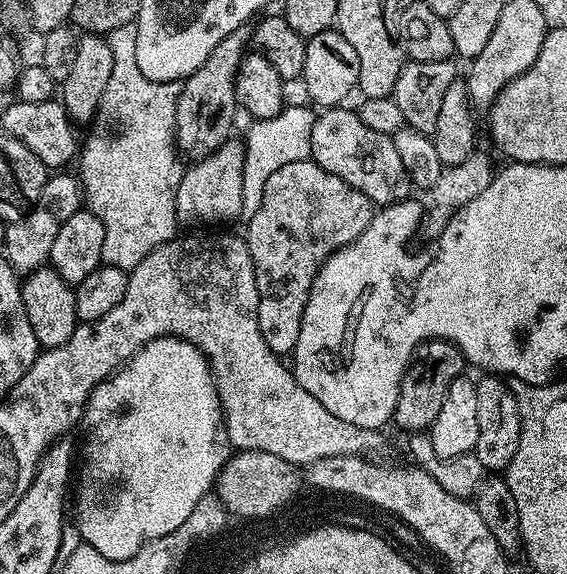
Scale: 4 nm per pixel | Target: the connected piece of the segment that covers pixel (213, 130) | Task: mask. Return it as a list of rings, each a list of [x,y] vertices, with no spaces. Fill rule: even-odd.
[[[249,25],[232,31],[204,60],[204,64],[196,73],[182,82],[182,91],[176,104],[176,124],[174,125],[174,141],[176,149],[183,159],[199,160],[220,149],[231,139],[230,129],[234,126],[234,110],[238,106],[234,81],[243,58],[248,53],[252,42],[252,30]]]

